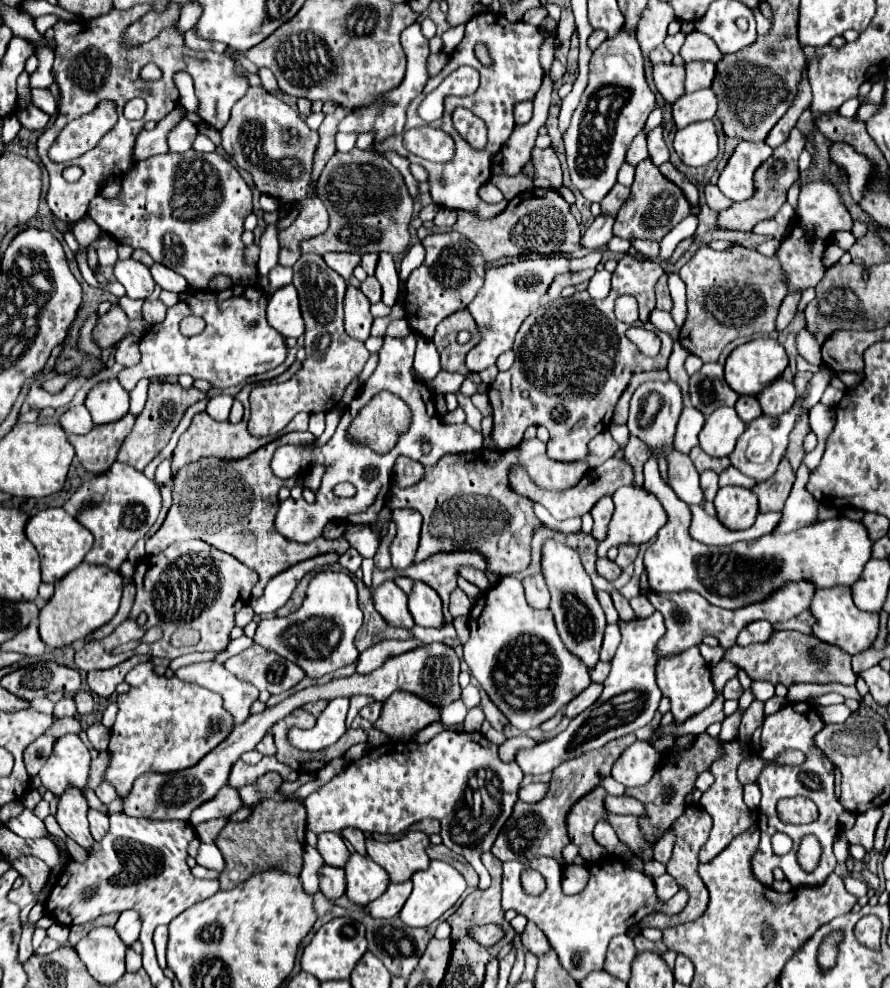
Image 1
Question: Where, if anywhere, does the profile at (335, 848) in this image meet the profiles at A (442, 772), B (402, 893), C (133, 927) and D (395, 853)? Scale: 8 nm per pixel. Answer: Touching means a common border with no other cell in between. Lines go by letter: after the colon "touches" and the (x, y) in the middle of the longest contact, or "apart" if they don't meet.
A: touches (329, 831)
B: apart
C: apart
D: apart

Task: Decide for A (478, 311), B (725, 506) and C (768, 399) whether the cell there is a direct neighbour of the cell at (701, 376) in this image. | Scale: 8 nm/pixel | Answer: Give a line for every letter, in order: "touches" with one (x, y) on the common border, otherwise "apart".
A: apart
B: apart
C: apart

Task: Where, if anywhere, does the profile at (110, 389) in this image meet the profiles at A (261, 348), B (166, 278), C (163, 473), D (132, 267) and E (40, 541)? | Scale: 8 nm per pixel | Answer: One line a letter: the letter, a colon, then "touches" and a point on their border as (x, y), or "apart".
A: touches (122, 385)
B: apart
C: apart
D: apart
E: apart

